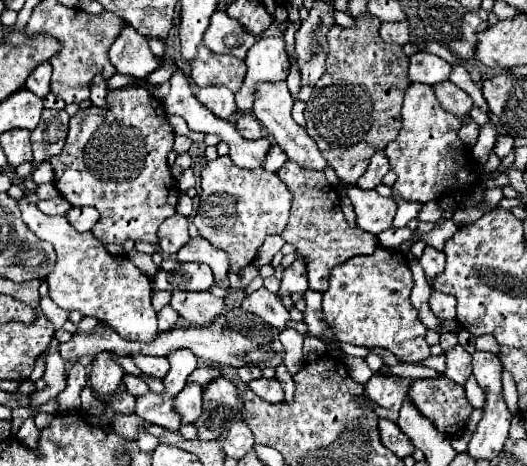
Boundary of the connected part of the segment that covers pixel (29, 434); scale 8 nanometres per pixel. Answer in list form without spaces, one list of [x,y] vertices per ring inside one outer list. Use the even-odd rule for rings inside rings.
[[[27,419],[19,431],[17,431],[17,441],[21,441],[23,445],[27,445],[29,449],[37,449],[37,441],[39,441],[39,429],[35,427],[33,419]]]

